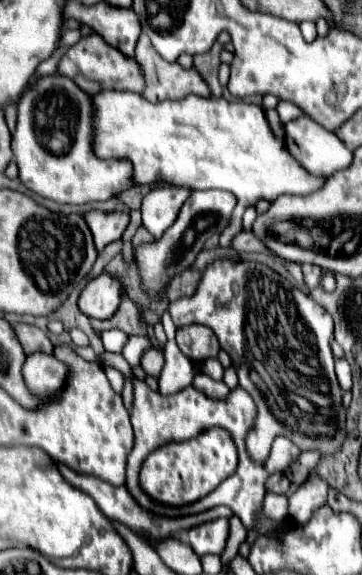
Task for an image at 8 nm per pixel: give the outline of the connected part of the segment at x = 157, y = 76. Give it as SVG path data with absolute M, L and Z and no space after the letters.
M142 31L136 45L136 61L146 77L146 91L142 95L152 103L160 103L164 99L182 99L190 93L204 97L210 95L210 87L198 69L182 69L178 63L164 61L152 47L146 31Z

